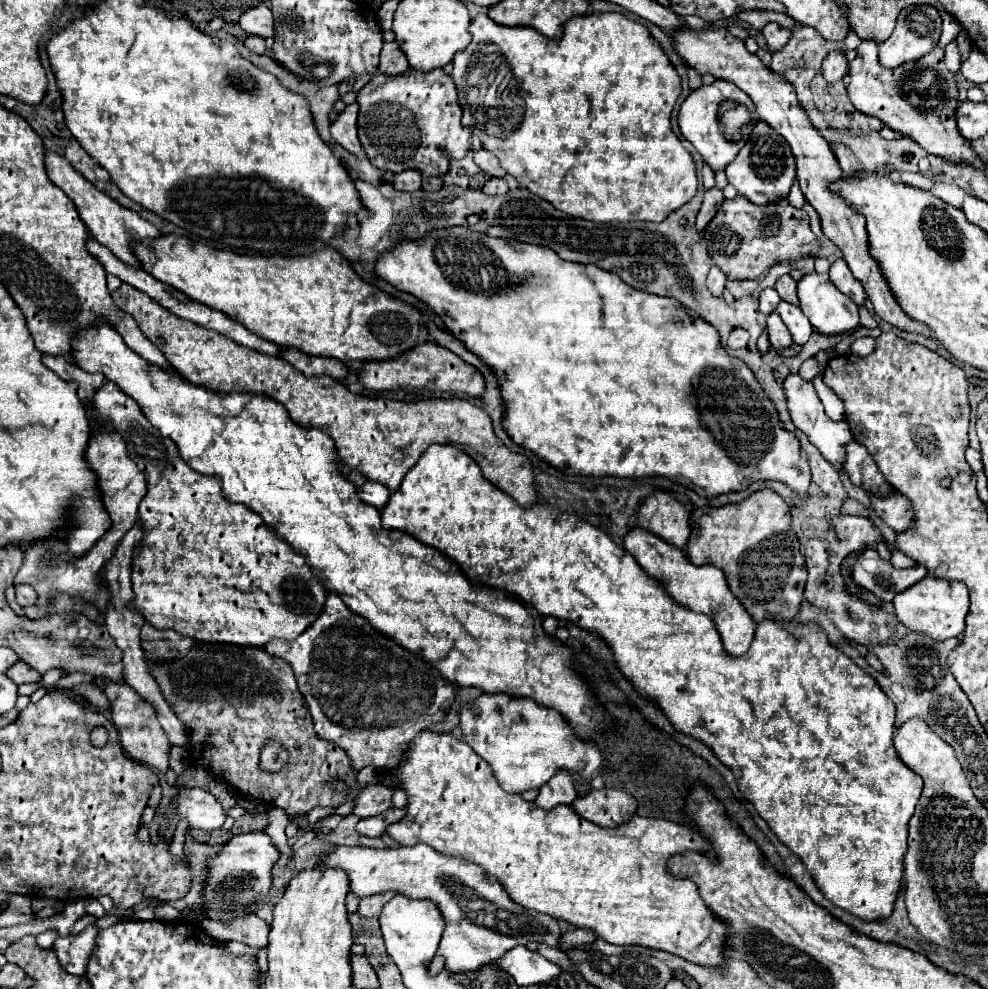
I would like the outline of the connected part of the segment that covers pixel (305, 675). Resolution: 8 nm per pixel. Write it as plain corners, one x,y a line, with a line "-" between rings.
328,594
320,618
296,640
272,640
264,650
272,656
284,658
284,662
292,666
316,734
340,746
348,754
354,772
360,772
364,766
378,768
378,772
392,772
392,766
396,766
408,742
412,742
420,730
440,722
454,702
456,686
452,682
444,680
442,674
428,664
428,660
404,650
388,636
382,638
382,634
370,626
366,618
348,610
338,594

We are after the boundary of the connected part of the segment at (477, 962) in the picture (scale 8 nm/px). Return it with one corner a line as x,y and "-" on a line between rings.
338,846
334,852
320,858
324,866
340,866
350,878
350,888
356,896
382,894
394,890
410,898
436,902
440,914
444,916
446,930
438,952
446,958
448,972
468,972
498,960
510,948
518,944
546,944
550,948
562,948
560,940
564,928
556,918
528,910
508,896
502,884
488,876
480,866
464,858
448,856
432,846
398,846
398,848
366,848
366,846

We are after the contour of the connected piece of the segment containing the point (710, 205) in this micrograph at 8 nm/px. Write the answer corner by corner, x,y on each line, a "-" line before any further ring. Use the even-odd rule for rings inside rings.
718,188
706,190
702,208
700,208
698,218
696,218
696,230
698,230
698,232
704,232
704,226
708,226
708,222
716,216
716,210
720,210
720,202
722,202
722,200
724,200
722,190
718,190

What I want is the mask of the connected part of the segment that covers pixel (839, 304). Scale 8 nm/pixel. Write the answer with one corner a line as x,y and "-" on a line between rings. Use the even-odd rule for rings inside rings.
820,272
804,274
798,280
798,300
800,300
802,312
808,316
810,324
820,334
834,336
834,334
842,334
842,332
854,330
858,326
858,306
832,284
828,274
820,274

